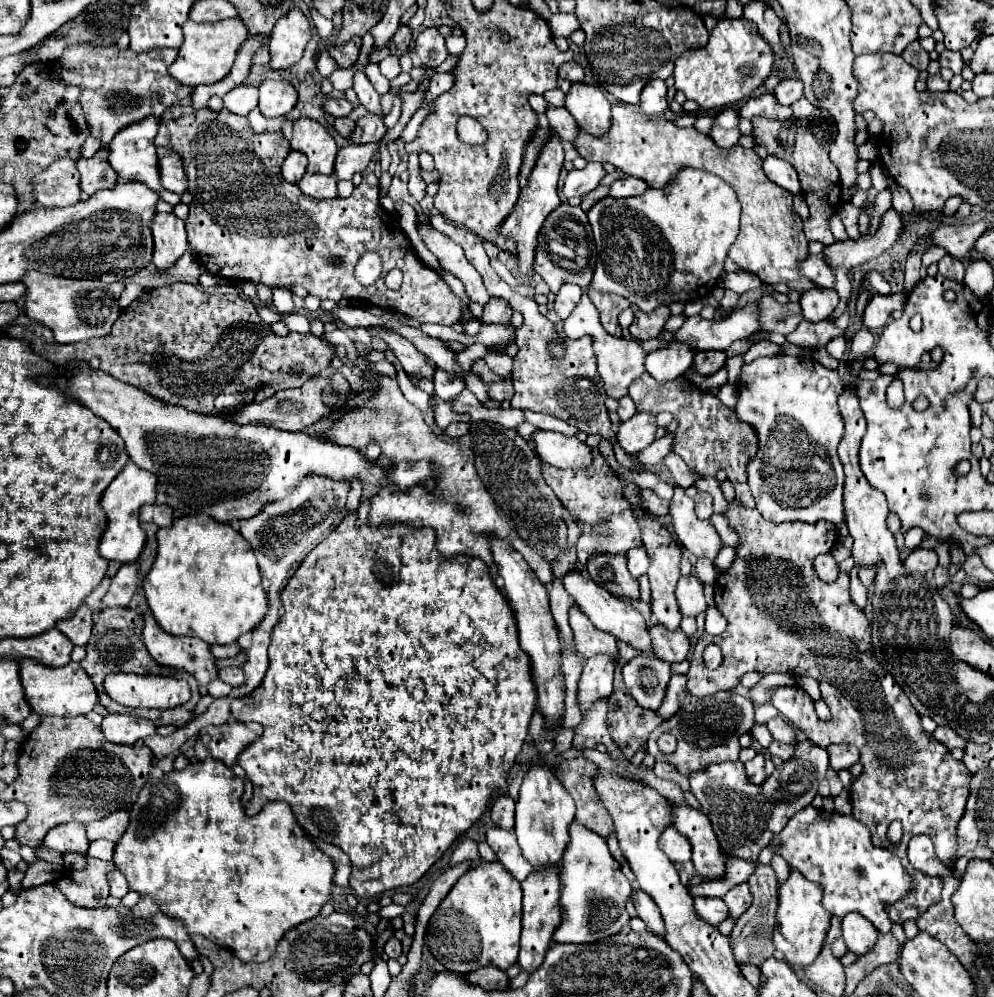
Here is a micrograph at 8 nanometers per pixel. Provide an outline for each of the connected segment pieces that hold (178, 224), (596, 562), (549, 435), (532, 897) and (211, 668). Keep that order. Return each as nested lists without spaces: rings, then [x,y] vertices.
[[[155,213],[151,221],[153,233],[153,263],[159,271],[169,269],[189,247],[185,221],[173,213]]]
[[[601,555],[593,557],[587,565],[591,579],[621,599],[639,601],[639,581],[627,571],[625,555]]]
[[[537,429],[531,437],[537,455],[541,461],[559,467],[559,469],[577,469],[577,467],[589,467],[591,463],[591,449],[575,439],[567,437],[563,433],[555,431],[541,431]]]
[[[559,869],[545,871],[545,875],[537,875],[537,871],[529,873],[529,877],[521,883],[523,887],[523,931],[521,931],[521,953],[519,953],[519,967],[523,973],[533,973],[543,963],[545,951],[551,945],[553,931],[561,923],[561,909],[559,909]]]
[[[149,611],[143,615],[143,619],[145,619],[145,627],[143,627],[141,637],[143,637],[143,643],[145,643],[147,651],[149,651],[149,655],[155,659],[155,663],[159,663],[163,667],[169,667],[169,669],[187,671],[203,687],[207,687],[209,681],[217,677],[217,667],[215,667],[217,659],[211,655],[211,651],[209,651],[211,645],[209,643],[205,643],[201,639],[193,639],[193,637],[181,639],[181,637],[175,637],[175,635],[169,635],[169,633],[161,631],[161,627],[157,627],[157,621],[153,619],[153,615]]]

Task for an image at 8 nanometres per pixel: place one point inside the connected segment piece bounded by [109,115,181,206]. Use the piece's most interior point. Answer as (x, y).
(133, 156)

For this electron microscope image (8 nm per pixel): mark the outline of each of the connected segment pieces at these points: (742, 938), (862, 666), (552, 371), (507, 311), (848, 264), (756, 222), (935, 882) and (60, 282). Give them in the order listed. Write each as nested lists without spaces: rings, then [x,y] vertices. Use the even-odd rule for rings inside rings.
[[[757,865],[757,871],[749,877],[749,887],[753,895],[753,903],[747,913],[737,919],[729,939],[733,941],[733,957],[737,963],[753,963],[759,965],[775,953],[773,947],[773,929],[775,929],[775,909],[777,909],[777,877],[769,865]]]
[[[729,503],[723,513],[729,521],[729,527],[739,535],[739,547],[735,549],[733,565],[723,571],[715,581],[715,607],[727,617],[729,625],[725,633],[711,637],[709,641],[697,641],[691,653],[691,667],[687,671],[687,689],[691,695],[705,699],[717,691],[731,691],[739,685],[743,673],[789,673],[789,675],[807,675],[813,679],[823,677],[823,701],[831,709],[831,721],[825,723],[825,737],[819,737],[821,747],[831,743],[851,743],[861,751],[863,775],[851,785],[851,805],[853,817],[859,819],[873,837],[875,845],[885,845],[895,853],[905,845],[913,835],[929,835],[937,857],[951,867],[957,861],[957,823],[965,813],[965,803],[969,797],[971,773],[969,769],[951,757],[949,749],[939,743],[933,735],[923,731],[919,725],[919,713],[897,685],[897,681],[877,663],[871,653],[861,653],[861,647],[871,647],[871,625],[865,613],[849,597],[849,573],[839,573],[835,583],[825,583],[817,579],[813,569],[813,559],[817,555],[829,553],[831,547],[839,541],[837,527],[833,523],[765,523],[757,509],[747,509],[743,505]],[[815,615],[819,617],[821,629],[815,629]],[[715,643],[721,647],[723,663],[717,669],[707,669],[703,661],[705,645]],[[891,821],[903,823],[903,839],[899,845],[891,845],[887,839],[887,827]]]
[[[441,215],[431,217],[431,225],[465,249],[467,259],[481,273],[487,291],[499,291],[499,295],[505,301],[509,301],[511,307],[515,307],[519,313],[523,313],[525,321],[523,321],[521,329],[515,333],[519,353],[515,357],[515,365],[513,365],[513,373],[511,373],[511,381],[513,381],[513,387],[515,387],[515,395],[511,399],[511,405],[515,409],[531,409],[531,411],[537,411],[537,413],[549,413],[557,419],[569,421],[571,425],[575,425],[579,431],[583,431],[587,435],[601,435],[601,437],[607,437],[609,441],[615,443],[617,441],[615,439],[615,429],[609,421],[609,413],[607,413],[607,407],[605,407],[607,393],[603,389],[601,377],[597,375],[597,359],[595,359],[595,353],[593,353],[593,339],[591,337],[567,339],[567,337],[559,335],[555,325],[545,315],[539,313],[537,303],[533,299],[523,297],[517,291],[513,291],[491,269],[489,257],[483,249],[483,243],[475,233],[471,233],[463,227],[451,225]],[[557,339],[563,339],[561,341],[565,345],[563,357],[553,357],[549,353],[549,345],[557,343]]]
[[[493,297],[485,307],[481,315],[481,323],[495,323],[495,325],[505,325],[511,321],[511,307],[503,299]]]
[[[889,209],[883,215],[883,223],[875,233],[869,233],[857,241],[835,241],[823,249],[823,257],[831,269],[851,271],[889,249],[899,239],[901,229],[903,223],[897,211]]]
[[[613,105],[611,129],[603,137],[593,137],[579,129],[573,145],[583,159],[611,163],[623,173],[643,179],[653,189],[663,189],[669,179],[685,167],[703,169],[721,177],[733,187],[741,203],[741,227],[729,249],[729,257],[741,269],[759,275],[761,281],[785,283],[789,289],[797,291],[815,287],[801,275],[801,271],[797,271],[797,263],[809,255],[809,243],[803,233],[803,219],[793,209],[793,195],[789,195],[789,191],[781,191],[781,187],[767,179],[761,167],[763,161],[753,149],[745,149],[741,145],[721,149],[711,137],[697,129],[681,129],[667,119],[647,119],[631,105]]]
[[[903,861],[903,865],[907,867],[907,871],[913,875],[915,879],[915,889],[913,889],[913,895],[909,895],[909,899],[903,899],[901,903],[895,903],[891,909],[889,909],[889,915],[895,923],[903,925],[907,919],[917,919],[919,915],[923,915],[931,905],[939,903],[941,901],[941,887],[943,887],[943,881],[941,877],[929,877],[925,873],[919,873],[911,867],[909,861]],[[913,907],[913,915],[903,915],[903,913],[897,913],[897,911],[905,911]]]
[[[29,271],[29,275],[25,275],[23,281],[27,285],[25,313],[31,319],[47,325],[53,331],[55,341],[61,345],[101,339],[109,335],[113,323],[121,313],[119,297],[125,289],[121,281],[107,285],[97,279],[65,279],[65,277],[41,275],[37,271]]]

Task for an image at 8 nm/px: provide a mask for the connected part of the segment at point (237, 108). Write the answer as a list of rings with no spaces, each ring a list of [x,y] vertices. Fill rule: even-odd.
[[[241,85],[233,91],[229,91],[229,95],[225,95],[223,101],[231,113],[247,115],[249,111],[253,111],[259,105],[259,93],[257,93],[257,87]]]

